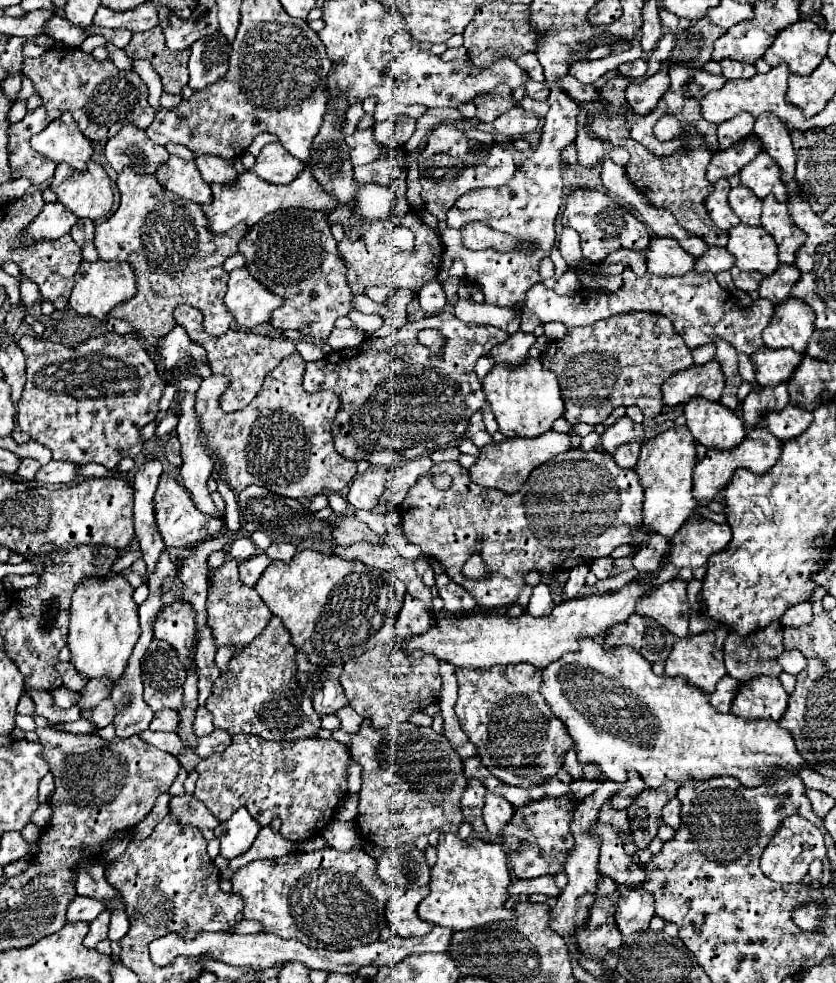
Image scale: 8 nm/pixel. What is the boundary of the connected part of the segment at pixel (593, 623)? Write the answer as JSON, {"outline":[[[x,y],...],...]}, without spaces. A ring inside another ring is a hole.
{"outline":[[[639,573],[637,581],[629,581],[625,587],[611,591],[611,593],[603,593],[603,595],[585,595],[585,597],[575,597],[569,599],[565,603],[555,605],[551,615],[545,617],[531,617],[529,613],[523,613],[521,617],[515,619],[507,619],[503,615],[463,615],[463,617],[443,617],[437,623],[433,623],[433,627],[419,637],[411,637],[407,643],[407,649],[421,649],[429,655],[435,655],[437,659],[445,659],[455,667],[467,667],[467,669],[491,669],[493,665],[509,665],[509,663],[531,663],[537,669],[545,669],[551,661],[559,659],[563,653],[569,651],[577,651],[577,639],[579,637],[595,637],[605,633],[609,627],[617,625],[617,623],[625,623],[625,619],[629,619],[635,613],[635,605],[637,601],[641,601],[641,597],[647,597],[647,593],[651,593],[655,589],[653,579],[655,573]]]}

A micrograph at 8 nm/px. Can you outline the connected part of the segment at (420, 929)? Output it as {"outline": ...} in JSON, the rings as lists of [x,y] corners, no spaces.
{"outline":[[[427,887],[409,889],[401,899],[386,903],[385,918],[394,933],[401,937],[415,937],[415,935],[427,935],[433,929],[433,925],[421,921],[417,915],[417,905],[425,895],[429,895]]]}

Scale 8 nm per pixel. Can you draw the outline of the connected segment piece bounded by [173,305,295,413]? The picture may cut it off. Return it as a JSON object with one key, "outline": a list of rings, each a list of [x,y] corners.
{"outline":[[[179,305],[179,309],[173,311],[173,317],[175,317],[177,325],[185,327],[189,339],[193,343],[199,343],[209,353],[211,371],[229,377],[229,387],[219,397],[219,407],[225,413],[243,409],[261,389],[261,385],[265,381],[263,377],[267,377],[285,355],[295,351],[295,343],[285,337],[263,337],[263,335],[255,335],[255,333],[245,333],[245,331],[227,331],[219,337],[207,335],[201,325],[201,313],[189,305]]]}

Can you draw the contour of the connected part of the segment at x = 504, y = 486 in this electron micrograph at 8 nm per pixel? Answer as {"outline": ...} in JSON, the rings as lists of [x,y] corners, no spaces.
{"outline":[[[553,429],[545,431],[541,437],[533,437],[533,439],[507,439],[505,443],[491,443],[487,447],[481,449],[479,459],[475,461],[475,465],[469,469],[471,479],[481,485],[481,487],[491,487],[491,489],[499,489],[505,493],[517,493],[517,489],[523,487],[523,483],[527,481],[527,477],[531,475],[531,471],[535,467],[539,467],[541,463],[549,461],[551,457],[569,451],[571,449],[571,435],[569,433],[557,433]]]}

